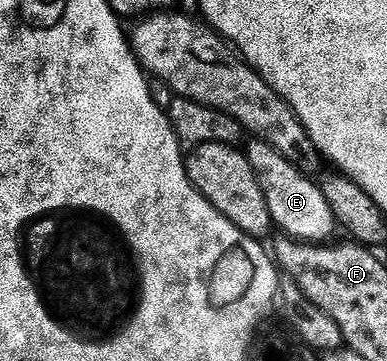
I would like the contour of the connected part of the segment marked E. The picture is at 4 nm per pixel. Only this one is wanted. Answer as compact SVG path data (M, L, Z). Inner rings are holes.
M256 139L244 146L245 158L251 163L255 175L259 179L259 187L263 187L263 195L267 199L267 207L273 216L273 224L284 236L295 237L299 241L325 243L335 230L335 222L331 215L331 207L327 207L327 199L323 195L320 184L312 176L300 173L275 147Z

